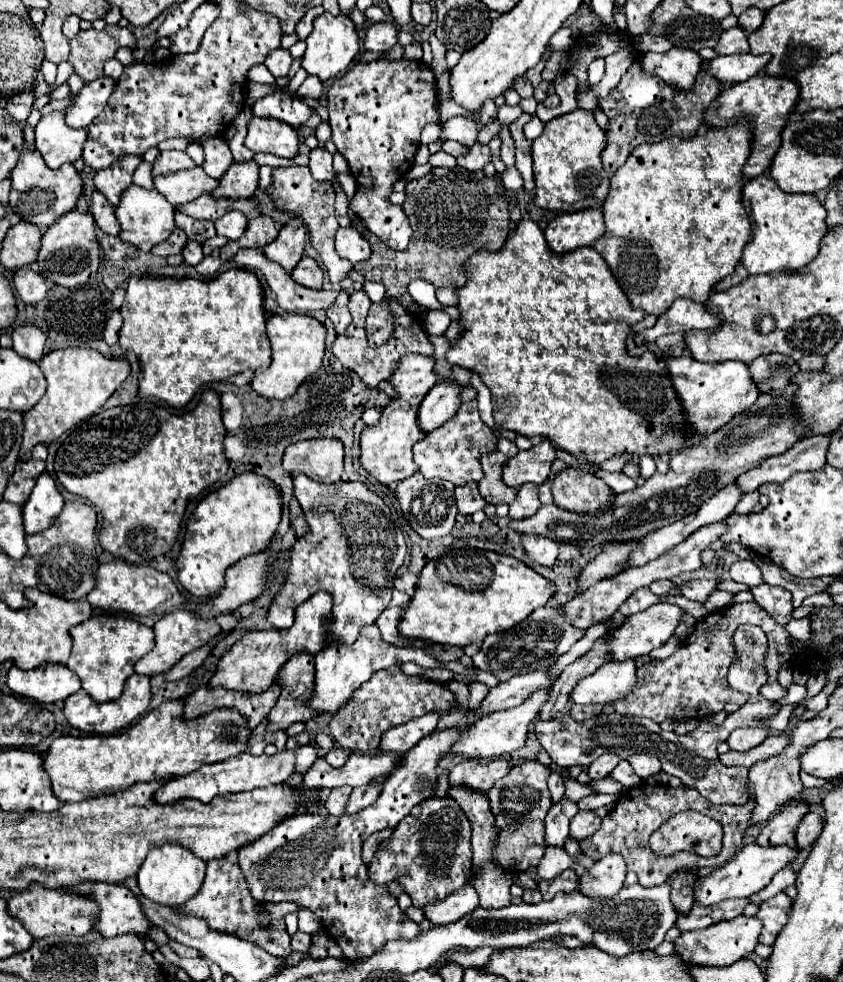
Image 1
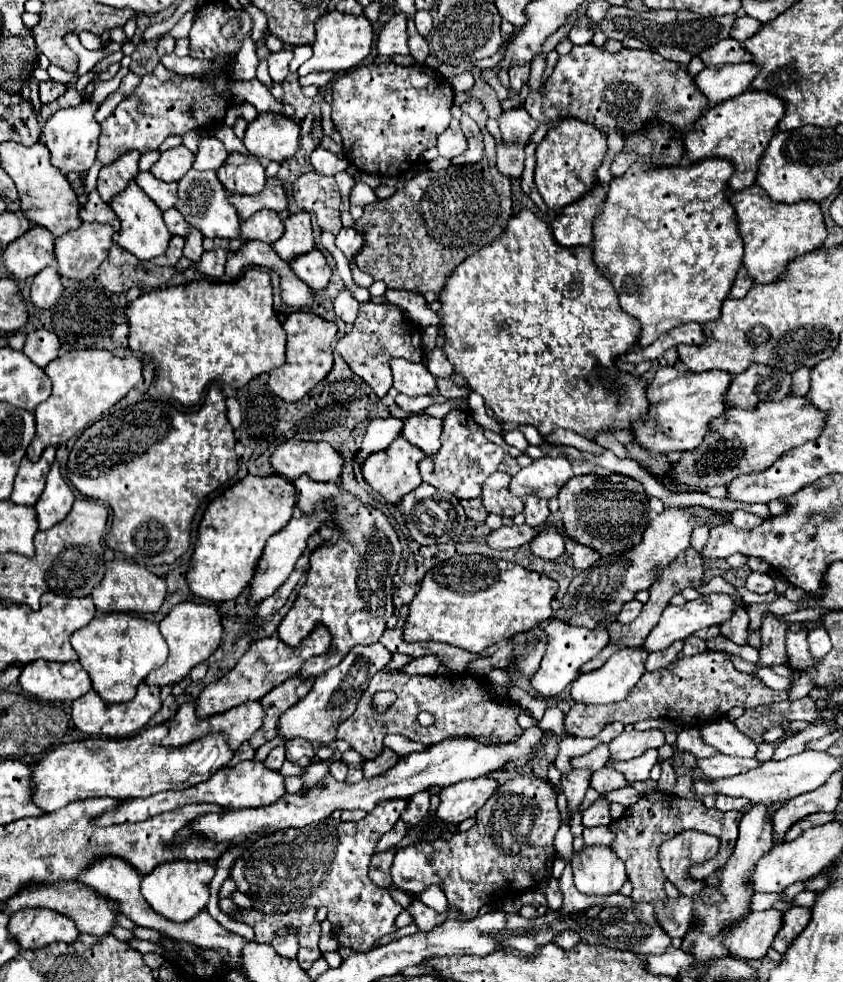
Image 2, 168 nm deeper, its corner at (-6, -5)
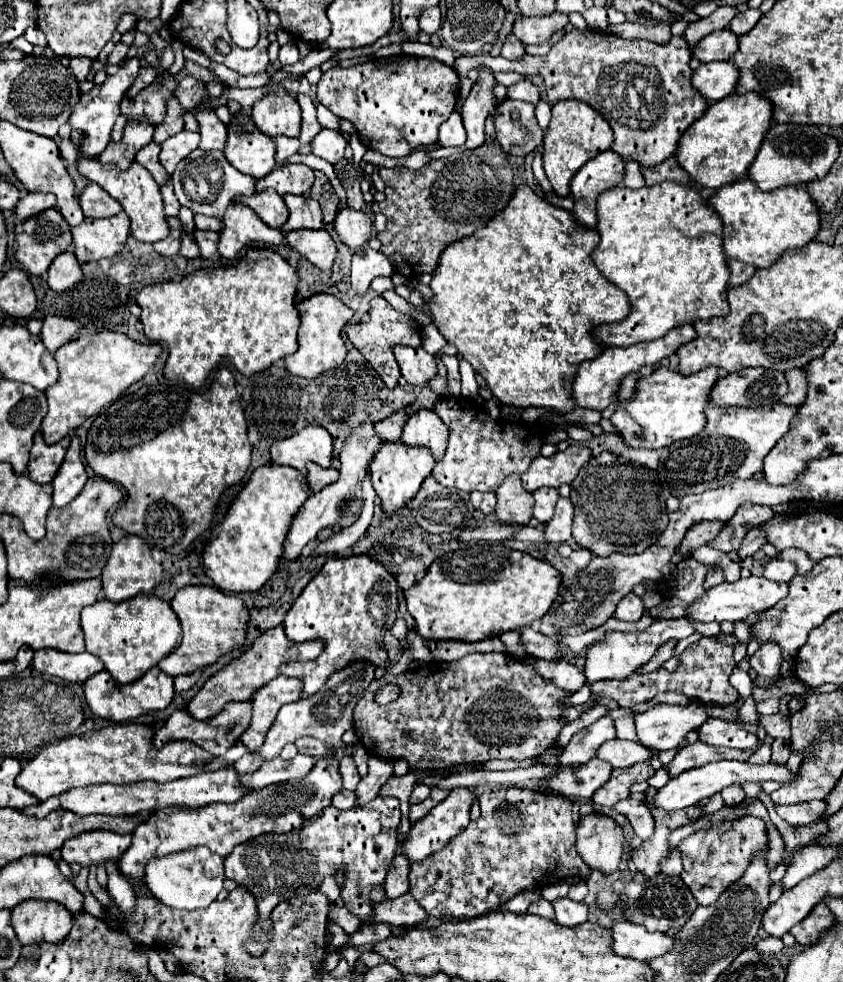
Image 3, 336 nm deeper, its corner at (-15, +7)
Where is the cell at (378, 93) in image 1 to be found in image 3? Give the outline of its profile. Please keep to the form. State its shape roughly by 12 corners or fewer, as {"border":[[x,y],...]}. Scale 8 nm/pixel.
{"border":[[405,54],[331,68],[317,100],[393,158],[437,142],[459,78]]}

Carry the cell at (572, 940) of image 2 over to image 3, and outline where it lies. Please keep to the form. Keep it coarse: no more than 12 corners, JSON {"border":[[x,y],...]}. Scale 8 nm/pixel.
{"border":[[569,898],[553,902],[563,926],[587,922],[587,904]]}

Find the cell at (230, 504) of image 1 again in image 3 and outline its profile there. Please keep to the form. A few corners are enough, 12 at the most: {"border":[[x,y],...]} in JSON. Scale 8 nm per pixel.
{"border":[[261,466],[203,552],[223,592],[275,574],[311,496],[291,466]]}

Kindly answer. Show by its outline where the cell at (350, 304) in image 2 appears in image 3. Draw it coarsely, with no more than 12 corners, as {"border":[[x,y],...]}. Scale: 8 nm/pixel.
{"border":[[383,252],[353,254],[351,286],[363,294],[375,276],[391,276]]}

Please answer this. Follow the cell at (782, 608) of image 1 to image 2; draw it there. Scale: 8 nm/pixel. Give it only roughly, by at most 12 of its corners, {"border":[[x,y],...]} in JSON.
{"border":[[762,618],[760,666],[786,662],[788,624]]}

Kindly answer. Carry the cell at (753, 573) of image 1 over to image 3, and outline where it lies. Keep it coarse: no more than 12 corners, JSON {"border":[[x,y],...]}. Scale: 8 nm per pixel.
{"border":[[773,558],[763,576],[789,582],[797,574],[793,562]]}

